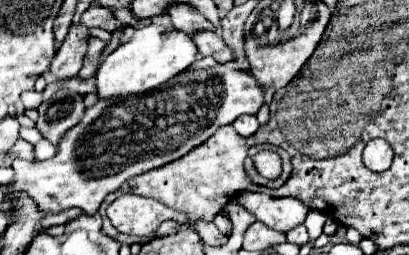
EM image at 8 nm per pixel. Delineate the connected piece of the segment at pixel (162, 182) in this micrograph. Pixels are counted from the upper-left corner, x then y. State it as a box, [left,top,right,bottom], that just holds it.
[98,125,279,239]

